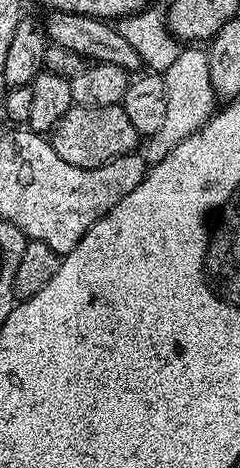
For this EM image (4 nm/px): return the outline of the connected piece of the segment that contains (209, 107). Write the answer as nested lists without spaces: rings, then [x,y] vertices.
[[[182,49],[164,73],[164,78],[168,114],[165,115],[160,129],[156,129],[156,133],[145,140],[144,158],[150,165],[164,161],[164,157],[168,157],[168,153],[172,153],[172,149],[176,149],[180,141],[184,141],[192,132],[199,131],[216,110],[216,96],[210,80],[210,64],[205,50]]]

